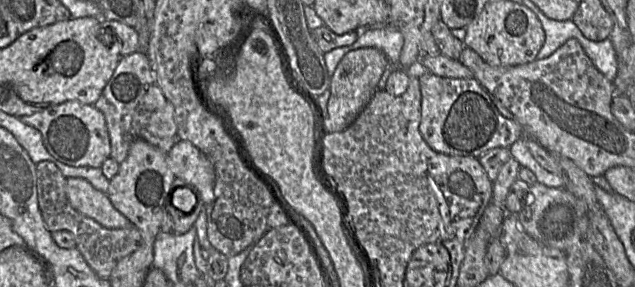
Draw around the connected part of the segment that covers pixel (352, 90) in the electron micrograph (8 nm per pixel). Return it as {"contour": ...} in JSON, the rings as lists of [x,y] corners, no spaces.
{"contour":[[[373,47],[358,48],[342,57],[330,77],[330,97],[325,115],[327,132],[341,132],[355,121],[377,90],[378,82],[388,65],[389,60],[386,55]]]}

